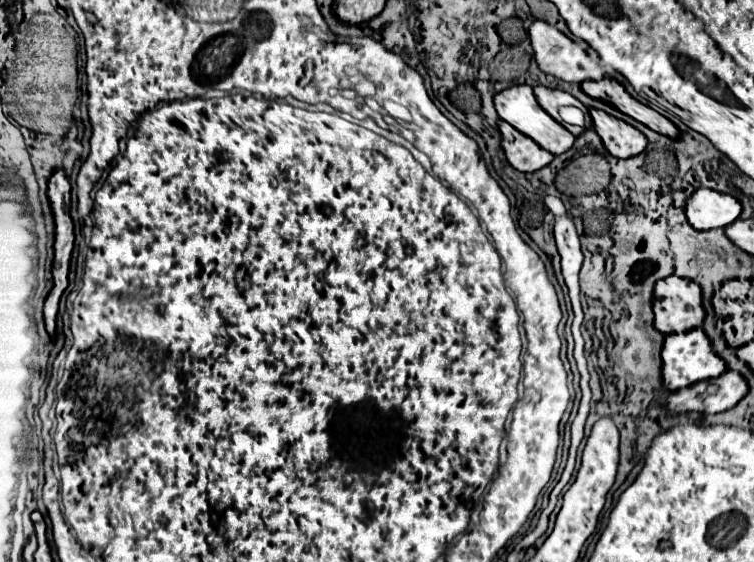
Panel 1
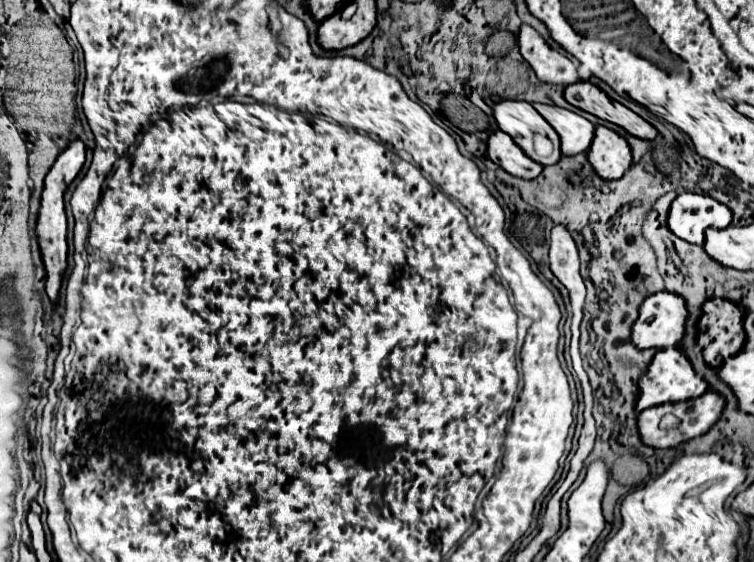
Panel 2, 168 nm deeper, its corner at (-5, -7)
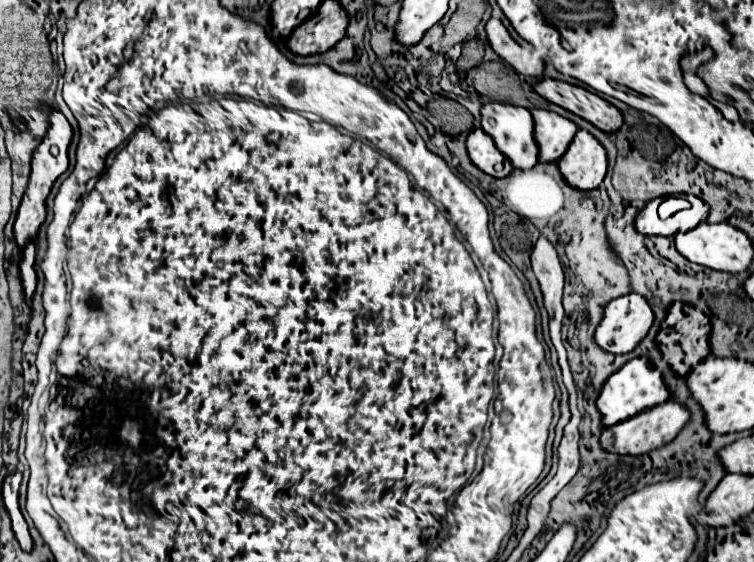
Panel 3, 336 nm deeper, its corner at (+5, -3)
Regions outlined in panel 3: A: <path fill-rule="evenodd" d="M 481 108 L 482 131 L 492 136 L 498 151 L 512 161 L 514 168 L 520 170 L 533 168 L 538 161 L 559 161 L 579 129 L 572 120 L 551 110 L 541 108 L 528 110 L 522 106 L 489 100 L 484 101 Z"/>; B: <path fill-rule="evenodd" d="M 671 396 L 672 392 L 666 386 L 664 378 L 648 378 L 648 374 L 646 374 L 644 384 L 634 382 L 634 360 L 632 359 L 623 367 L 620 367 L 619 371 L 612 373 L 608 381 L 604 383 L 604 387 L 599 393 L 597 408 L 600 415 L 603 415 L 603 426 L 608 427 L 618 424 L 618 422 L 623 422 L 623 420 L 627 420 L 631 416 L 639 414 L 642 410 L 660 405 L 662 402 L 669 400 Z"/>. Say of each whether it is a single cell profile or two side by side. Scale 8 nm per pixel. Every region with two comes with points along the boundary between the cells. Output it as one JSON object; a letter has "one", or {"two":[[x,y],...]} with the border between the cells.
{"A":{"two":[[531,110],[535,141],[539,149],[539,160]]},"B":"one"}

